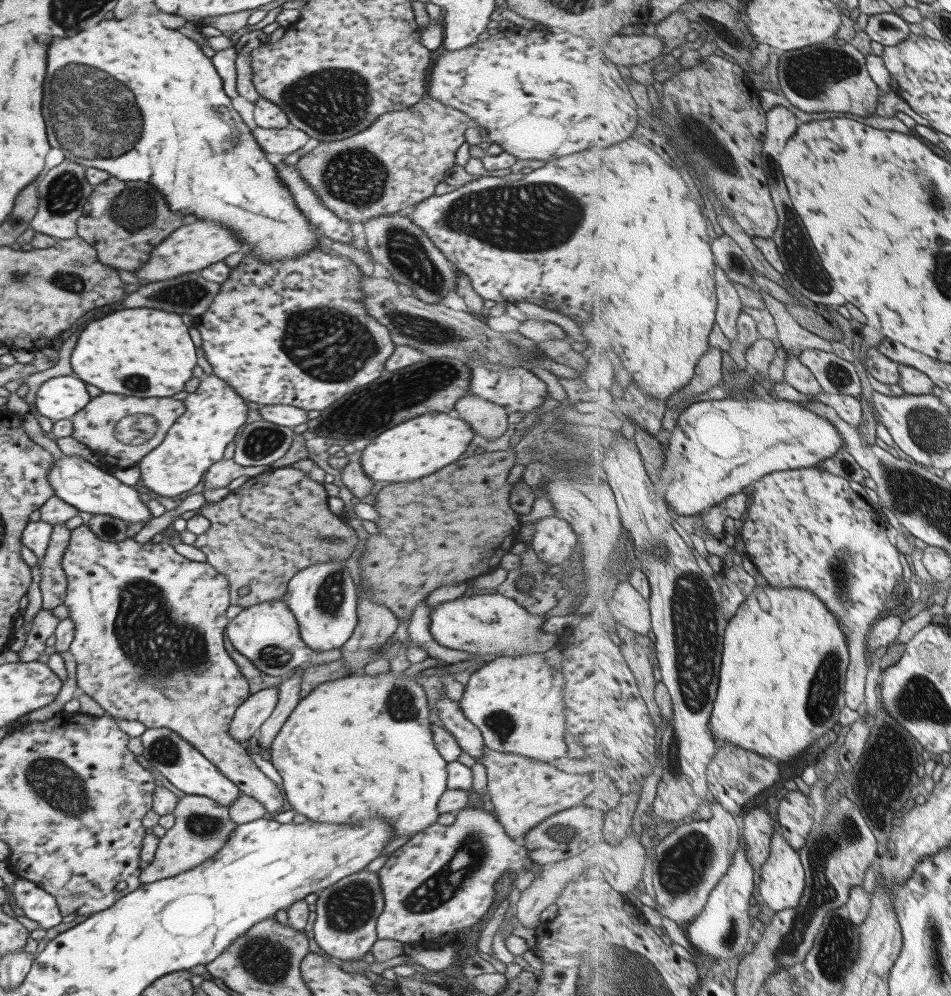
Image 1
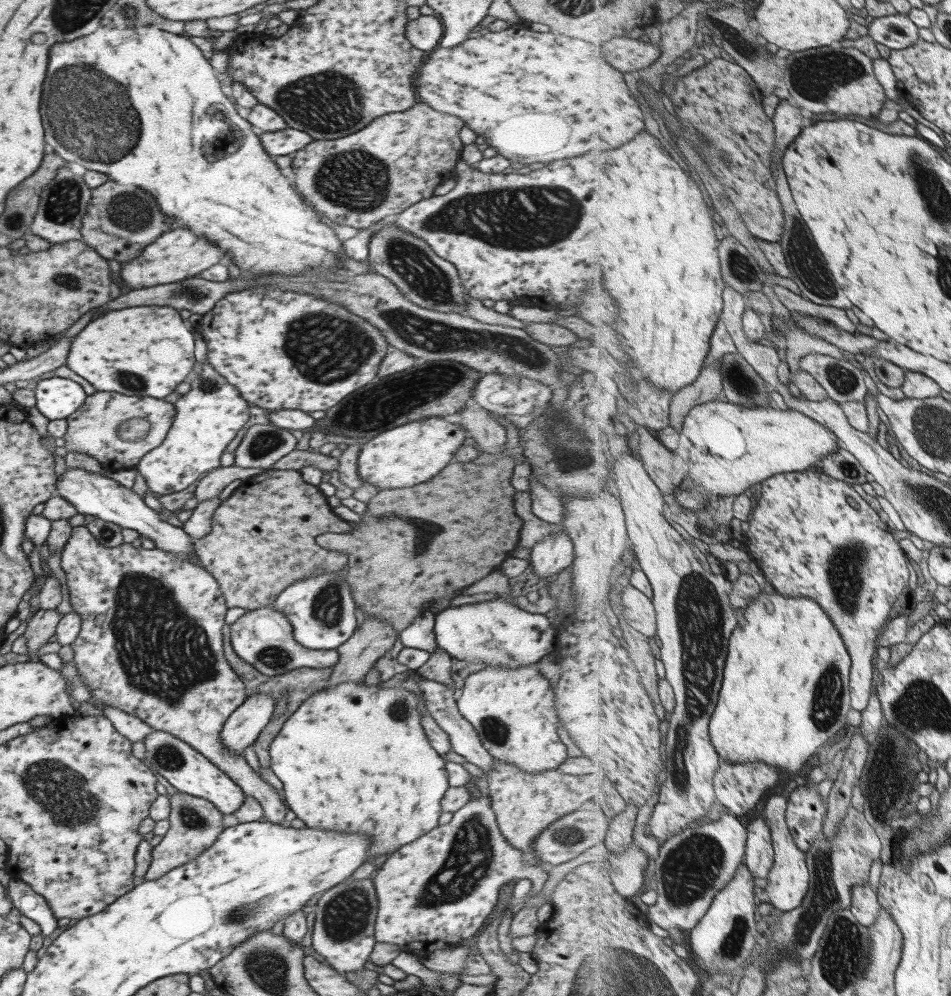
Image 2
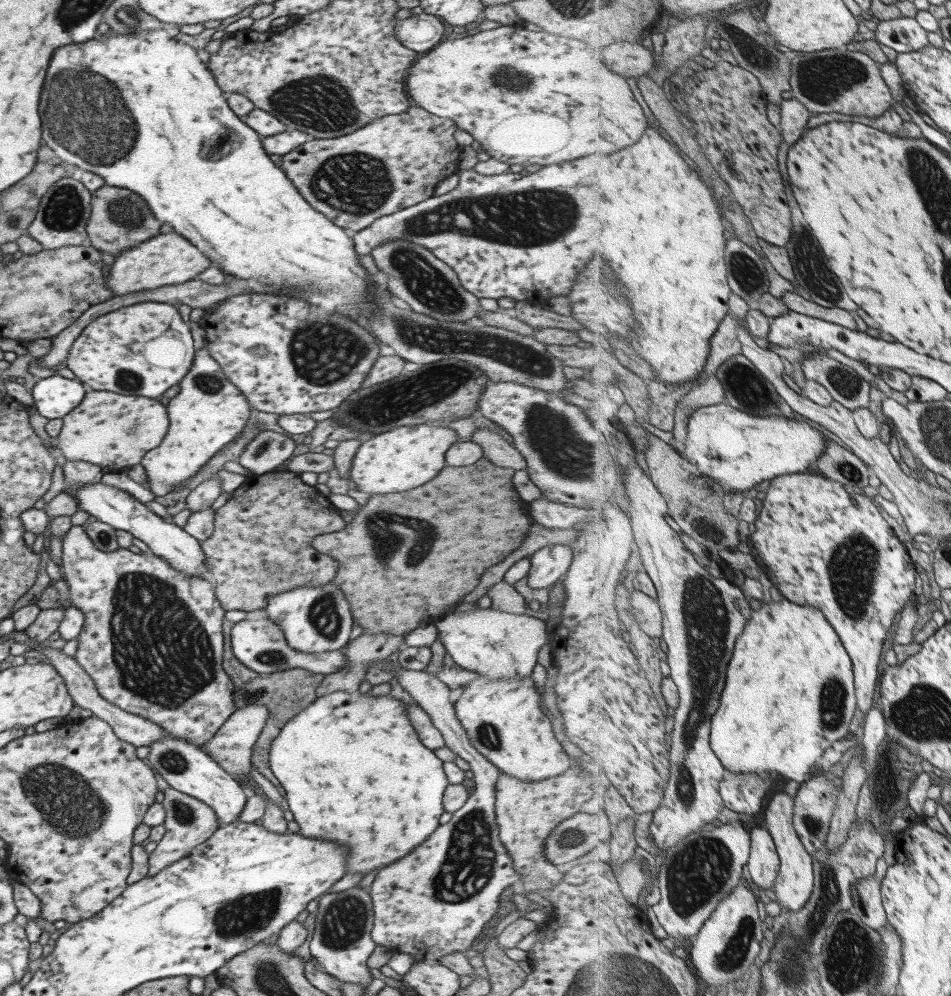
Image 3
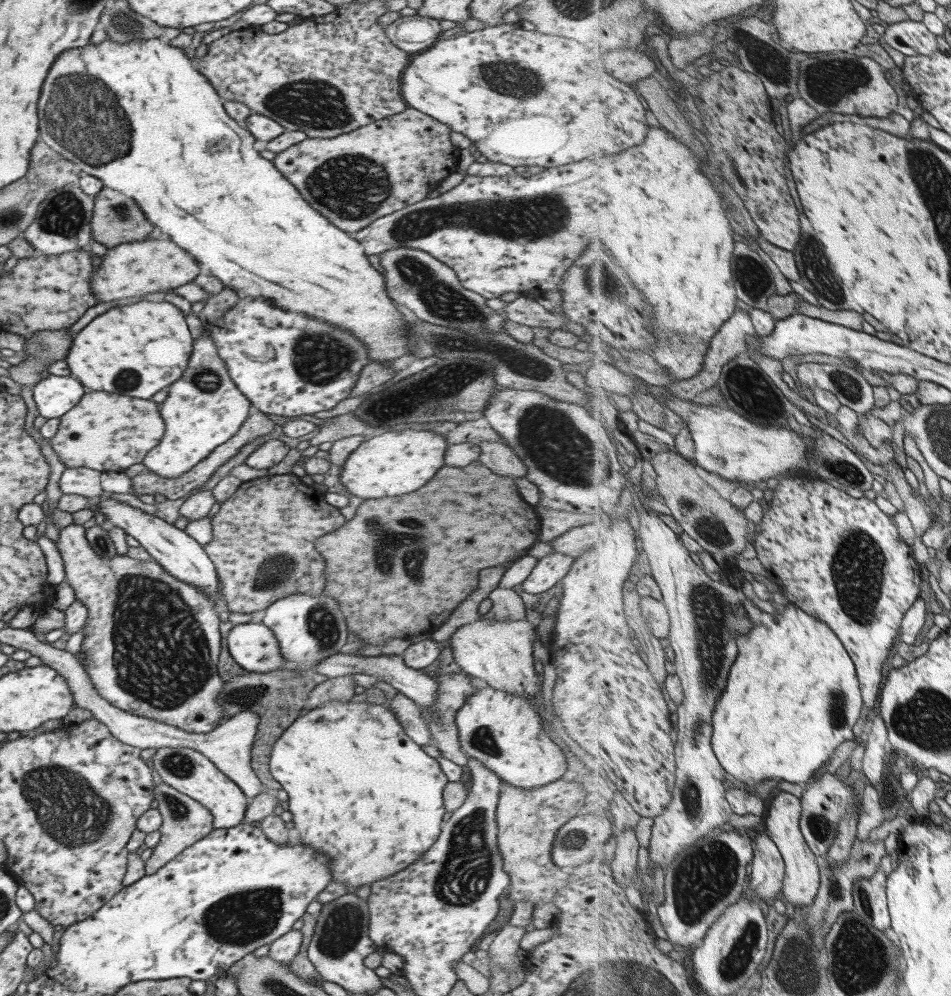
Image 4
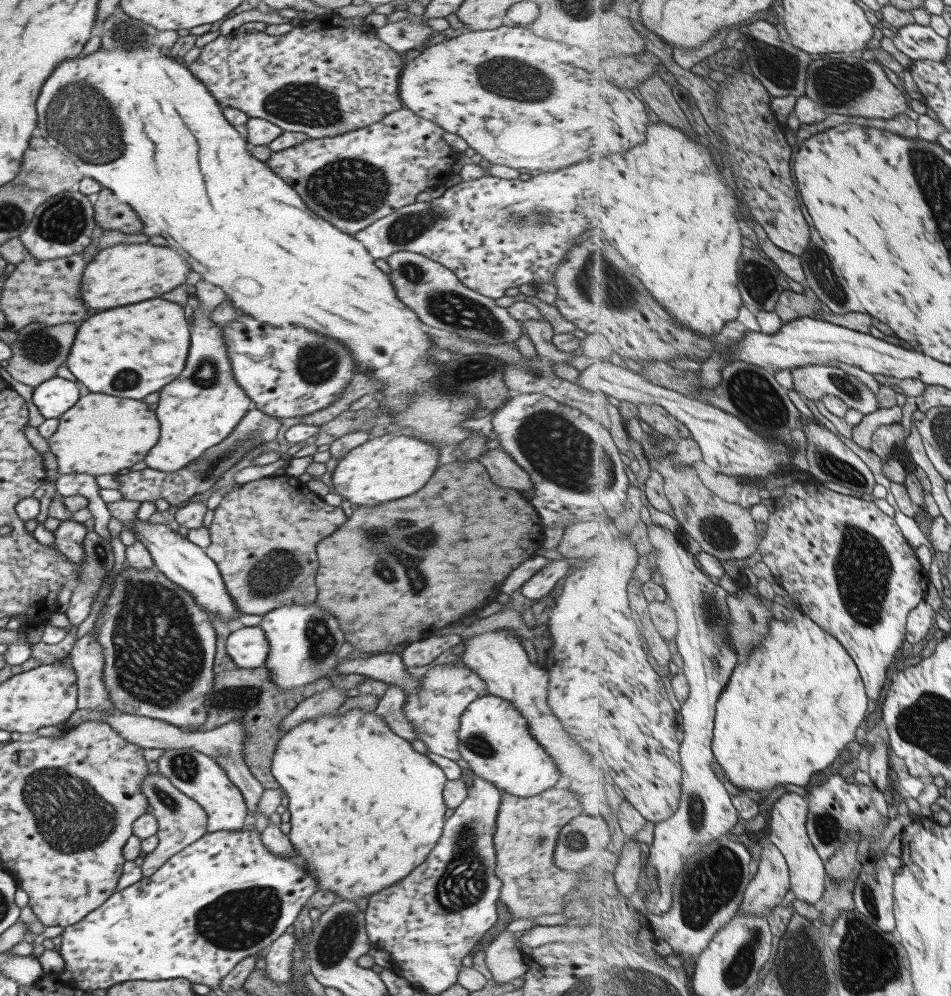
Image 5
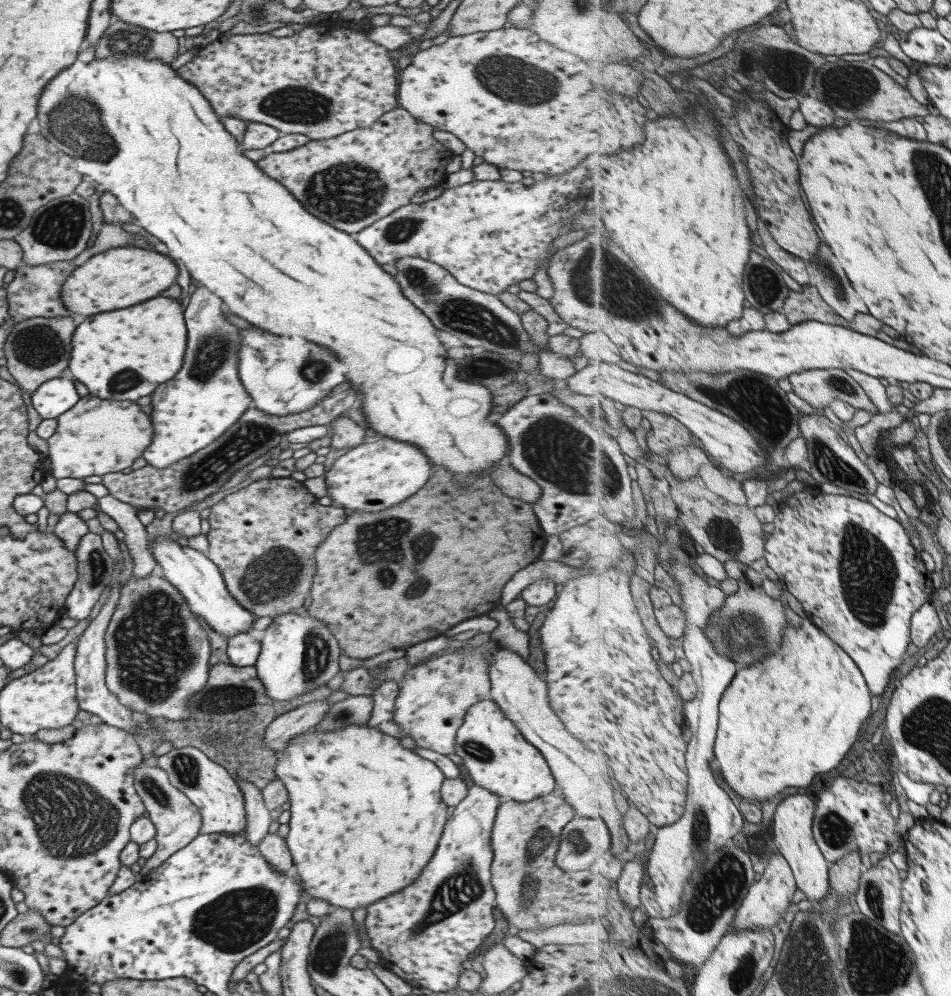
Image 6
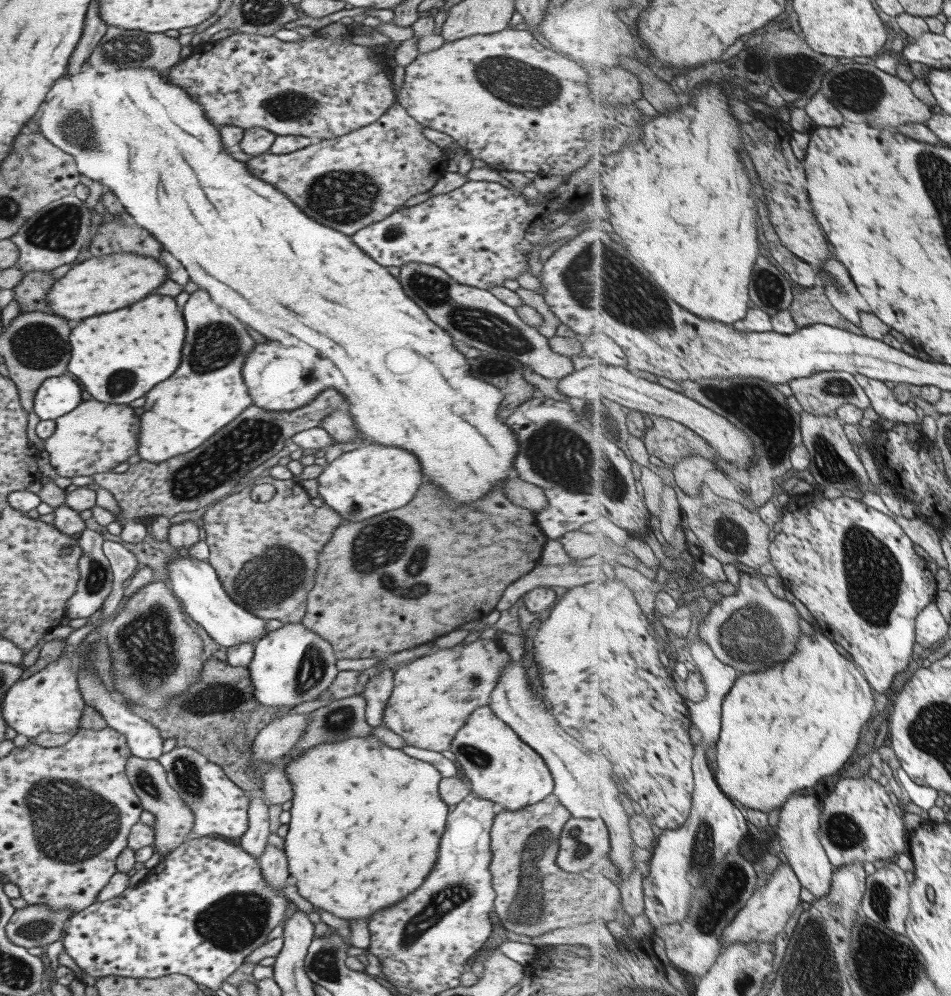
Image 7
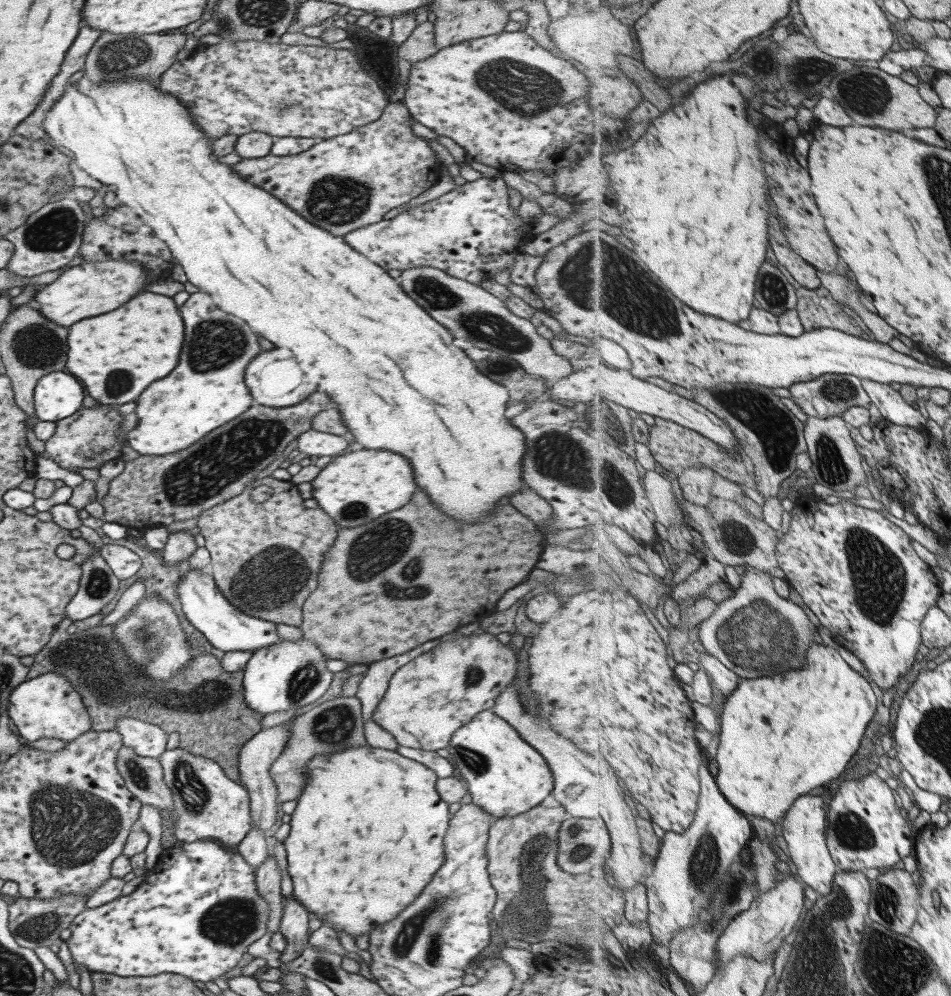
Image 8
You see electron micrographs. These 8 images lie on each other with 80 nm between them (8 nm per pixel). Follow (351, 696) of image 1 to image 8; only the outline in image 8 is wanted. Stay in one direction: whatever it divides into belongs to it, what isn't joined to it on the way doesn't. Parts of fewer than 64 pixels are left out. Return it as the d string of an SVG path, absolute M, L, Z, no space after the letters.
M370 745L350 746L345 750L337 750L331 754L318 754L305 765L306 781L301 794L296 798L297 805L290 815L290 829L282 840L285 849L287 872L292 882L292 896L308 910L310 916L321 920L322 924L333 930L341 930L353 938L360 934L368 934L373 926L393 920L401 910L407 908L409 902L417 898L417 894L431 880L433 872L439 870L445 854L443 854L443 836L446 833L448 819L447 804L443 802L435 790L436 776L429 768L405 758L395 751L373 748Z

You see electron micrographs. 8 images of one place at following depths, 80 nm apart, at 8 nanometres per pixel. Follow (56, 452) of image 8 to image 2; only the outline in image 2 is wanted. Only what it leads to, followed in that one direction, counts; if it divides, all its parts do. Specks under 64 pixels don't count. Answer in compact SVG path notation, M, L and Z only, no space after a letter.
M95 391L67 416L66 429L61 437L69 452L86 454L101 464L110 464L116 471L129 469L135 467L146 452L159 446L174 414L174 406L162 399Z

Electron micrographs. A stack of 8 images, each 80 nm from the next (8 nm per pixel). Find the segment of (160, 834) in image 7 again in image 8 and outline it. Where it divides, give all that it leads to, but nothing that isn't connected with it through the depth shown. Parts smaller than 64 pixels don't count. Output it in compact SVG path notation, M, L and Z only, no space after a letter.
M123 745L116 756L117 772L123 778L125 788L141 803L154 806L158 811L163 808L173 816L172 832L176 827L176 814L172 810L170 790L162 779L162 769L156 758L139 756L131 748Z

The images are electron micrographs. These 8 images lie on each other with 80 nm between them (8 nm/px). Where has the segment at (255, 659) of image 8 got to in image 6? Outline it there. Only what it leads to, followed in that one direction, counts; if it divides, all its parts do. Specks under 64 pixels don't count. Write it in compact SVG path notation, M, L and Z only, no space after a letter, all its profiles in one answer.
M285 612L273 616L272 619L263 632L259 654L254 664L256 677L263 685L267 698L279 702L291 700L323 686L335 673L340 674L337 666L339 645L325 623L311 618L306 612Z

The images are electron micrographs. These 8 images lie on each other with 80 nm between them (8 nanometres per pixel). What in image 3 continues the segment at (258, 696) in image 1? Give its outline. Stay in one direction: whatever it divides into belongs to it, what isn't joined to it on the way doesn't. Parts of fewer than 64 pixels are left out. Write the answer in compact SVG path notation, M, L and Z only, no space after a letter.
M248 704L243 708L235 709L215 731L209 740L202 744L202 750L208 754L214 762L239 782L242 778L252 780L249 775L250 756L258 734L263 730L268 710L264 704Z

